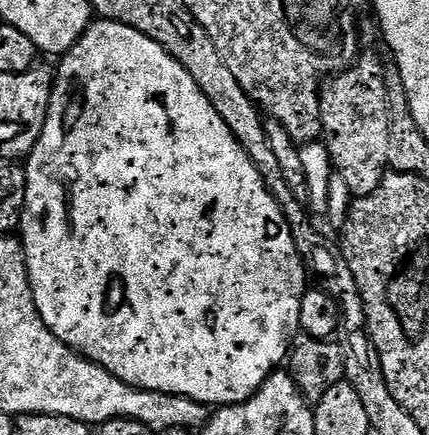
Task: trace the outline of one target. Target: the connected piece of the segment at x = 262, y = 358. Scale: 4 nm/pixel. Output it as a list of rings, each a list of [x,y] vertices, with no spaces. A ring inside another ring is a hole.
[[[100,19],[93,22],[82,38],[62,56],[59,63],[60,71],[58,67],[54,75],[52,103],[48,107],[46,125],[42,129],[36,147],[26,156],[26,170],[28,172],[26,177],[26,205],[18,232],[19,238],[24,244],[24,263],[28,267],[28,280],[34,297],[34,305],[38,309],[42,321],[50,329],[50,333],[54,333],[54,337],[58,337],[58,341],[62,341],[69,349],[83,355],[91,363],[97,363],[99,367],[106,369],[126,385],[137,387],[139,391],[157,391],[167,395],[181,395],[205,405],[216,403],[217,408],[234,403],[245,403],[270,378],[273,371],[277,370],[289,358],[290,352],[301,334],[300,310],[302,309],[302,297],[306,290],[306,284],[304,284],[306,267],[305,264],[301,263],[300,255],[296,252],[294,237],[290,233],[290,225],[286,221],[282,209],[274,201],[270,192],[264,188],[264,182],[258,173],[258,169],[250,161],[250,157],[244,152],[242,145],[238,145],[234,133],[230,133],[230,129],[226,129],[226,121],[222,121],[222,117],[218,117],[218,109],[214,109],[214,105],[210,105],[210,101],[206,101],[206,93],[202,93],[202,89],[198,89],[194,77],[190,77],[190,73],[186,73],[186,69],[182,69],[182,65],[178,65],[178,61],[174,61],[174,57],[170,57],[170,53],[166,53],[166,49],[162,49],[162,45],[158,45],[150,37],[138,33],[138,29],[130,29],[126,25],[115,23],[109,19]]]

